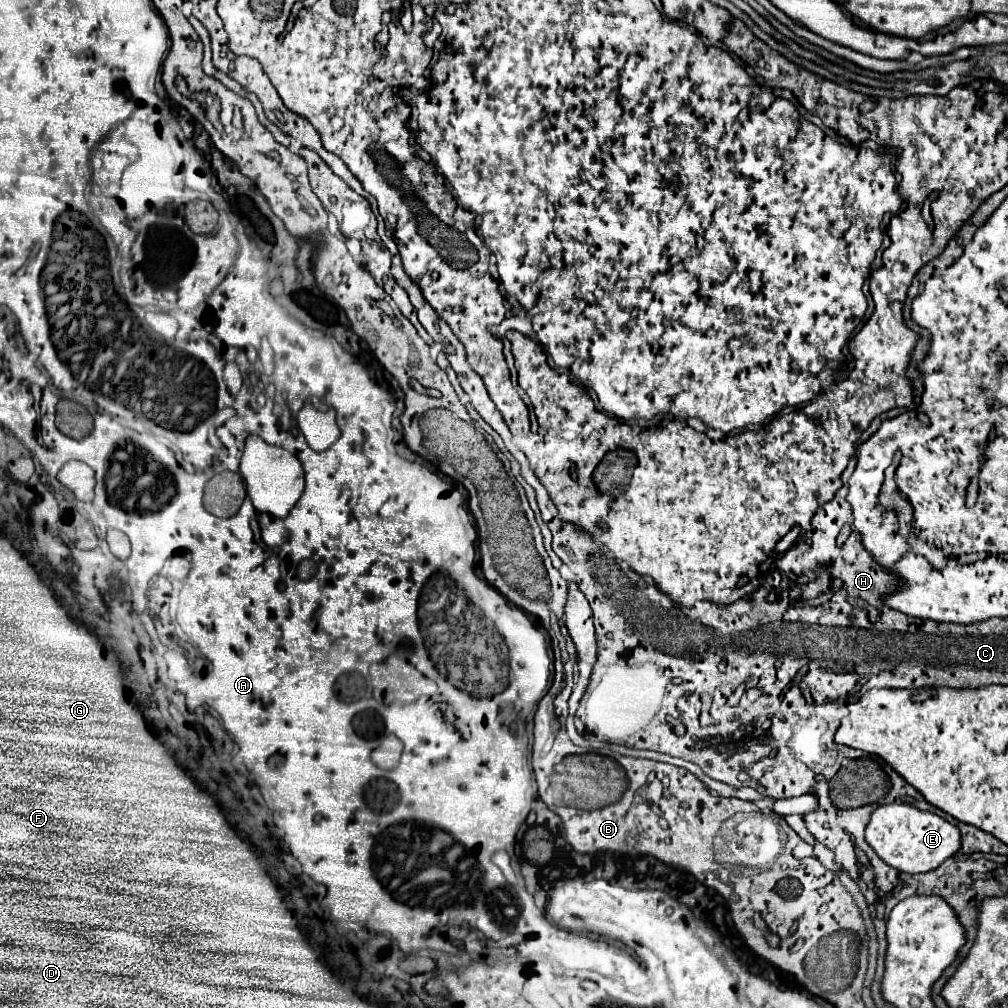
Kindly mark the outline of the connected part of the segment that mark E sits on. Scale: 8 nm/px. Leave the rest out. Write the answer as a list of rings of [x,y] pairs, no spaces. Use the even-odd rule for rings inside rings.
[[[891,803],[891,805],[879,805],[871,821],[865,829],[865,841],[875,849],[875,853],[891,867],[903,871],[903,873],[927,873],[933,871],[949,859],[957,849],[961,847],[961,833],[959,829],[949,823],[947,819],[921,811],[907,803]]]

